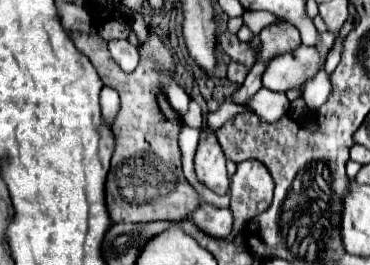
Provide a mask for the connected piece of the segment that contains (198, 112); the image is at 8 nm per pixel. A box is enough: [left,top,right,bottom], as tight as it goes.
[183,100,203,127]

